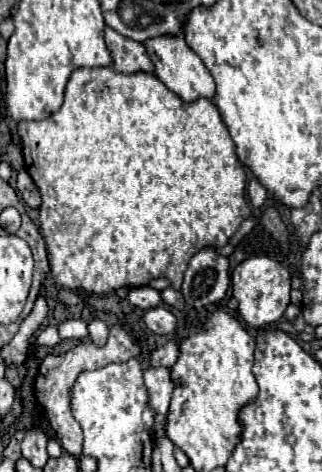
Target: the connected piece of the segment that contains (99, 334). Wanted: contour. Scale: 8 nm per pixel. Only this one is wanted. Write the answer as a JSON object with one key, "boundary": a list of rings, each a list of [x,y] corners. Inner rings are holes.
{"boundary":[[[91,320],[91,322],[89,322],[89,338],[91,338],[97,346],[103,346],[103,344],[107,342],[107,334],[109,334],[109,330],[107,330],[105,322],[101,322],[101,320]]]}

